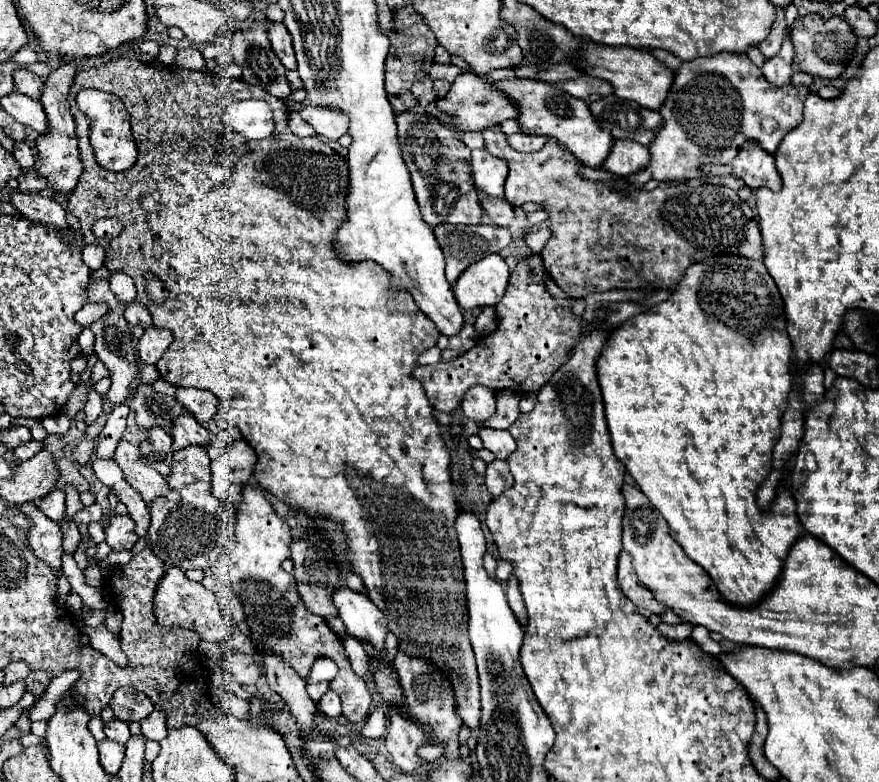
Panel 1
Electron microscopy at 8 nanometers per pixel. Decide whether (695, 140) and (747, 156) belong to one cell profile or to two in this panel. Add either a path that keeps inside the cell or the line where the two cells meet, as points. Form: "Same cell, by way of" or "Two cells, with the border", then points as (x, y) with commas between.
Two cells, with the border (702, 175), (699, 166), (708, 163), (731, 163), (732, 159), (736, 158), (740, 147), (743, 147), (747, 140), (758, 142), (768, 153), (773, 154)

